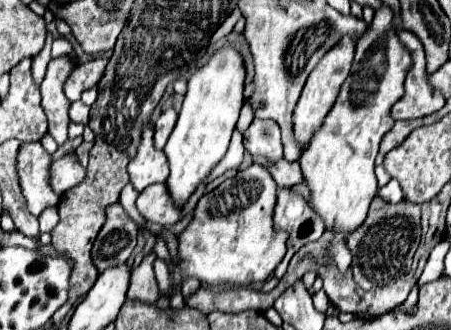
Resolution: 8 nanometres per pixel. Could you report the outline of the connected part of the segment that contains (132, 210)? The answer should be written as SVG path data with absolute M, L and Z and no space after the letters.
M128 183L124 189L122 189L122 195L120 195L120 205L124 207L124 211L142 227L146 227L146 221L142 219L142 215L136 211L136 199L138 199L138 191Z

